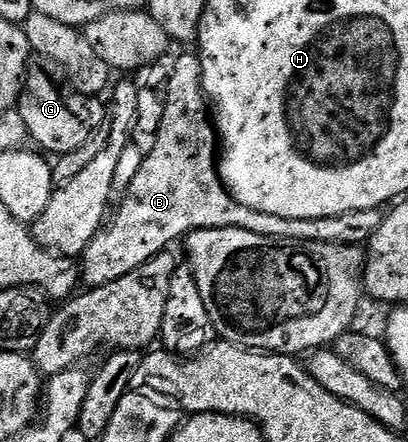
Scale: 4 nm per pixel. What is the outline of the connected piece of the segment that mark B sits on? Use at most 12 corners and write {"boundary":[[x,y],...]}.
{"boundary":[[200,54],[163,87],[155,149],[79,259],[111,285],[199,229],[368,244],[386,212],[234,203]]}

